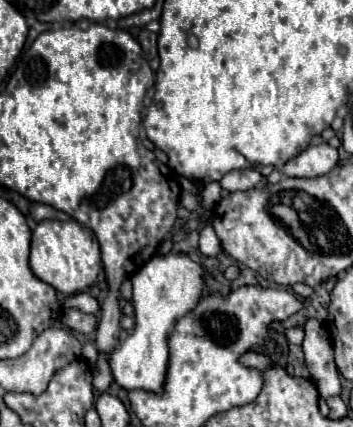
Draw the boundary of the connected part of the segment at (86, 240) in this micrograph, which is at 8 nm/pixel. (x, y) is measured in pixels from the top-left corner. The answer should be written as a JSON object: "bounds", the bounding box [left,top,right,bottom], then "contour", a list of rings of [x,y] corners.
{"bounds":[31,220,101,296],"contour":[[[77,220],[39,222],[31,238],[31,270],[39,280],[47,282],[65,296],[85,292],[97,280],[101,270],[101,254],[95,234]]]}

